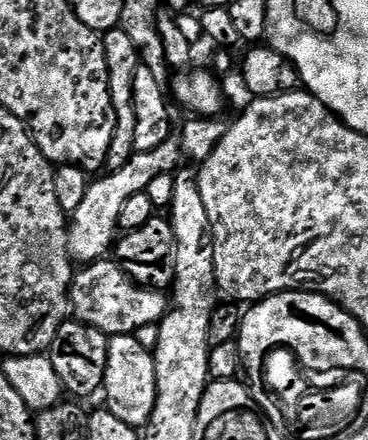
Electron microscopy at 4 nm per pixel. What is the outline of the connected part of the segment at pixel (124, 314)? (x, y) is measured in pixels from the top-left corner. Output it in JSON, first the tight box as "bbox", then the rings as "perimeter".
{"bbox":[69,260,170,334],"perimeter":[[[98,260],[88,263],[84,268],[78,269],[73,275],[73,284],[69,287],[69,305],[74,319],[83,324],[91,324],[91,328],[99,328],[104,334],[132,334],[139,330],[156,327],[169,310],[170,299],[162,291],[151,290],[147,286],[141,286],[138,282],[132,282],[120,265],[113,260]]]}

